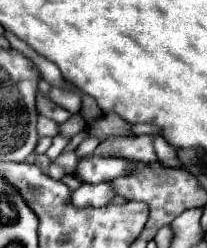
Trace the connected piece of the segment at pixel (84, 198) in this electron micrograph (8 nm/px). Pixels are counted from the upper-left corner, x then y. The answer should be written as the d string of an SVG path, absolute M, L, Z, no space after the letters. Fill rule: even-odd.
M84 183L80 189L76 189L72 193L72 205L76 205L76 207L104 207L114 197L116 197L116 193L112 191L110 183L98 183L98 185Z

